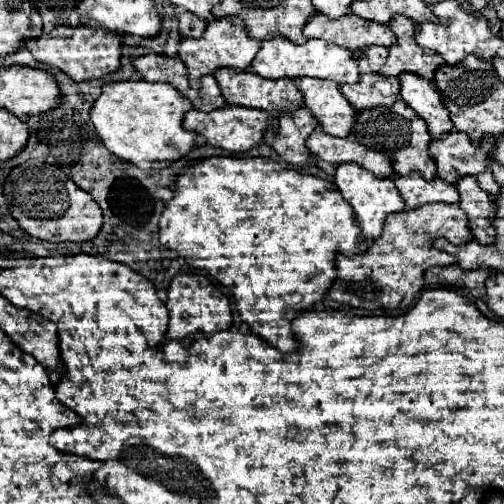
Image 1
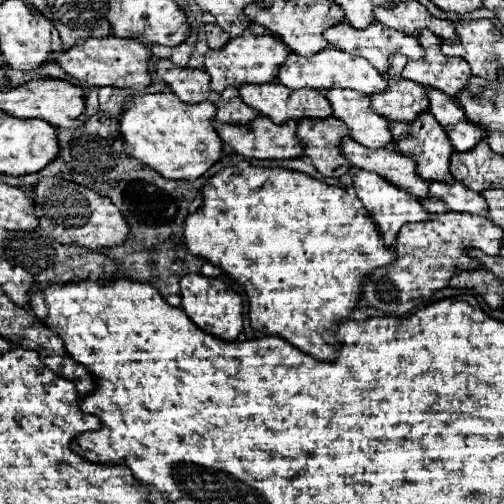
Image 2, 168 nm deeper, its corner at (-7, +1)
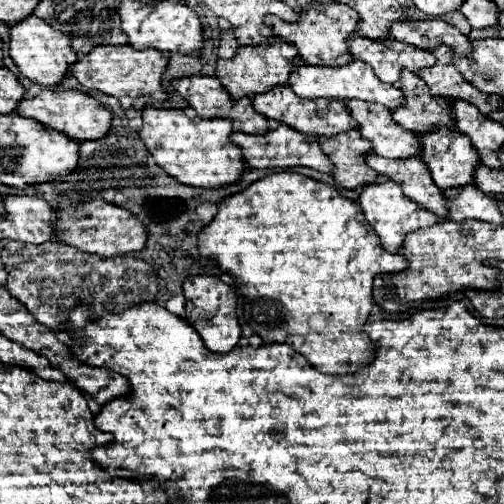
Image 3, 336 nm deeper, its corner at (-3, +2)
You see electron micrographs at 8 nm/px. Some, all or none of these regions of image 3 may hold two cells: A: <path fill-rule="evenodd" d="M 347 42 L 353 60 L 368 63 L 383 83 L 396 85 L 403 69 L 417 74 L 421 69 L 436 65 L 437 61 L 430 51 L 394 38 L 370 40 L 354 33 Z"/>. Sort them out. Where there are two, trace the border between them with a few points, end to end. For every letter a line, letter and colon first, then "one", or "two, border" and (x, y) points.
A: one

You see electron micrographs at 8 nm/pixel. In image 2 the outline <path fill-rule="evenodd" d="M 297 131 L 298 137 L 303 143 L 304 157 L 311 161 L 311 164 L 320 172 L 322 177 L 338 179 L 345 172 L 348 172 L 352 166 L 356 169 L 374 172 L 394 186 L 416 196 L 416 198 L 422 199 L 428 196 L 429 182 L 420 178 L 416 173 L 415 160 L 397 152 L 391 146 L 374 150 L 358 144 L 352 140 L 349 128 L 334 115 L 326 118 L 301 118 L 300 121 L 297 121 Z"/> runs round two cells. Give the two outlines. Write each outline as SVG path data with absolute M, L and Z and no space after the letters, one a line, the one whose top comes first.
M334 115L326 118L301 118L297 121L298 137L302 140L304 157L323 177L339 178L350 170L340 153L340 141L350 135L349 128Z
M349 135L340 141L340 153L350 167L374 172L416 198L428 196L429 182L416 173L415 160L397 152L391 146L377 150L366 148L352 140Z

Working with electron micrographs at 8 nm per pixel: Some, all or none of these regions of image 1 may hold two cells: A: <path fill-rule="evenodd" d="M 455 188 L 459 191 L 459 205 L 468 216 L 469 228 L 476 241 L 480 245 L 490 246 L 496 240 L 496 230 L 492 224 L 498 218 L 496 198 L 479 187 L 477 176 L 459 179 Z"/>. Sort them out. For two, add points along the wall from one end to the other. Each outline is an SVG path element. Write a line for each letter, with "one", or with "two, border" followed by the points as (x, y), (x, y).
A: one

